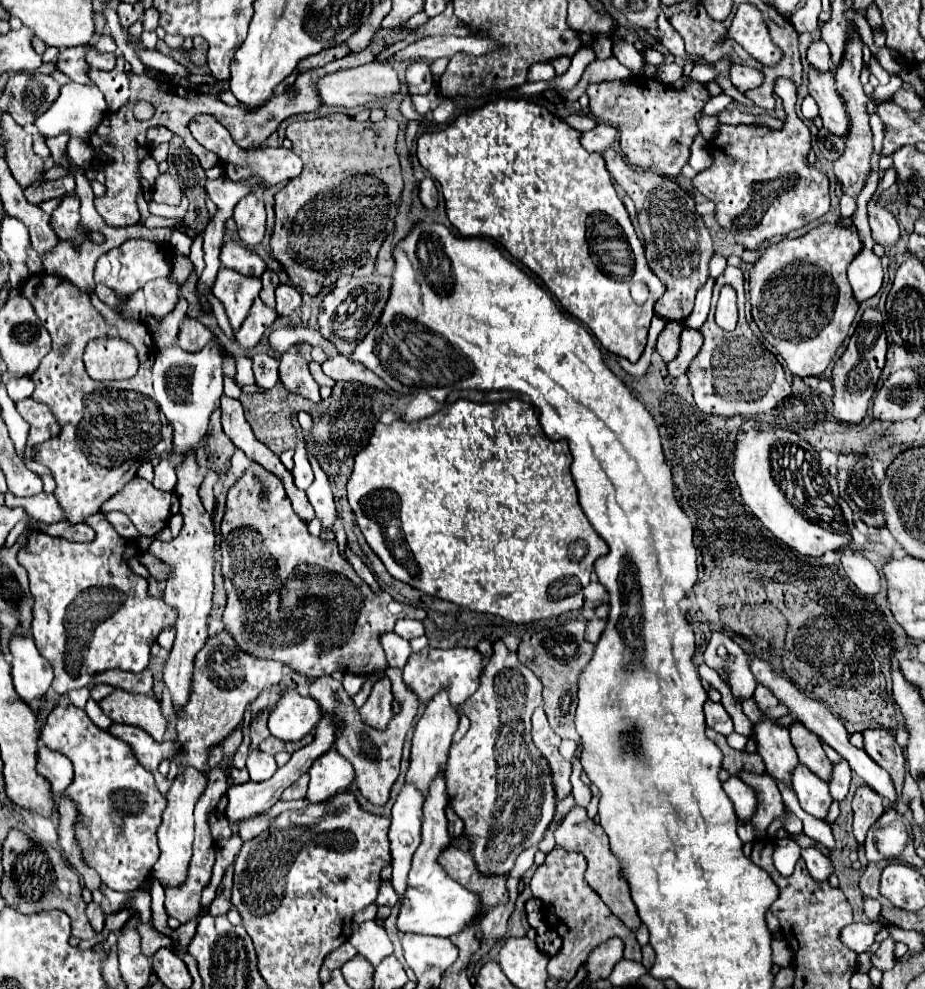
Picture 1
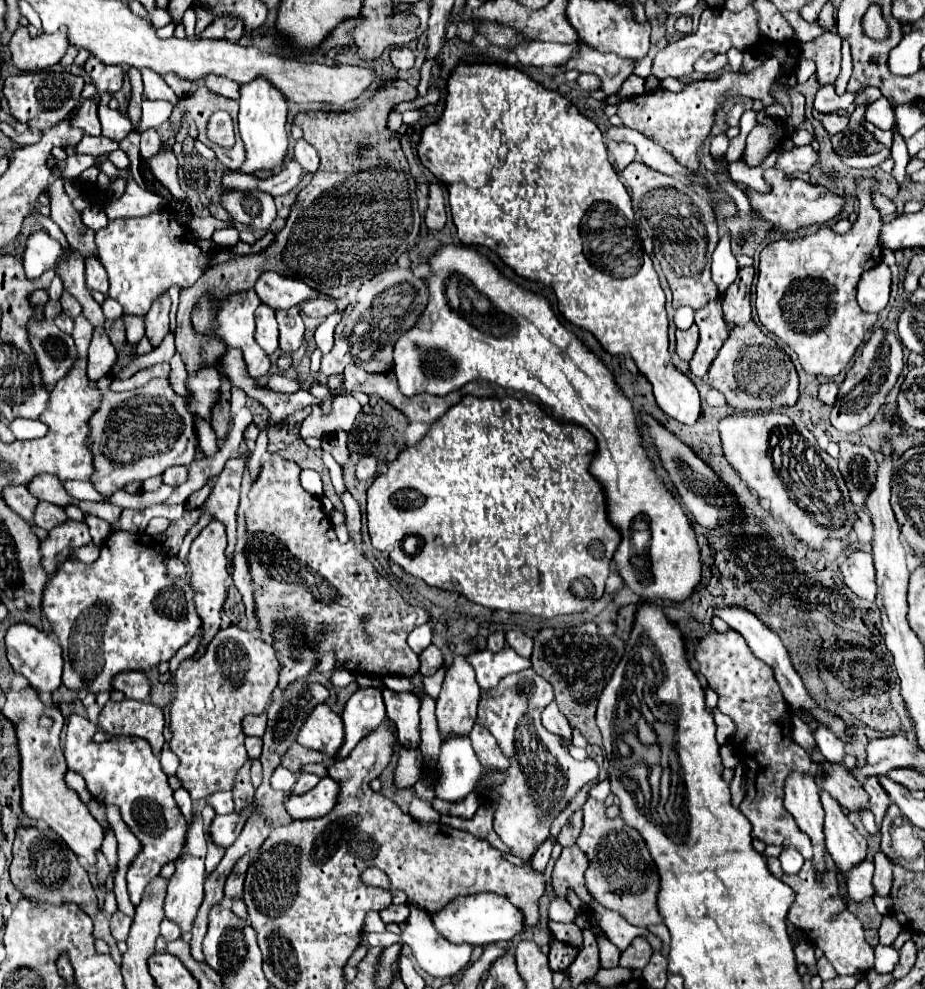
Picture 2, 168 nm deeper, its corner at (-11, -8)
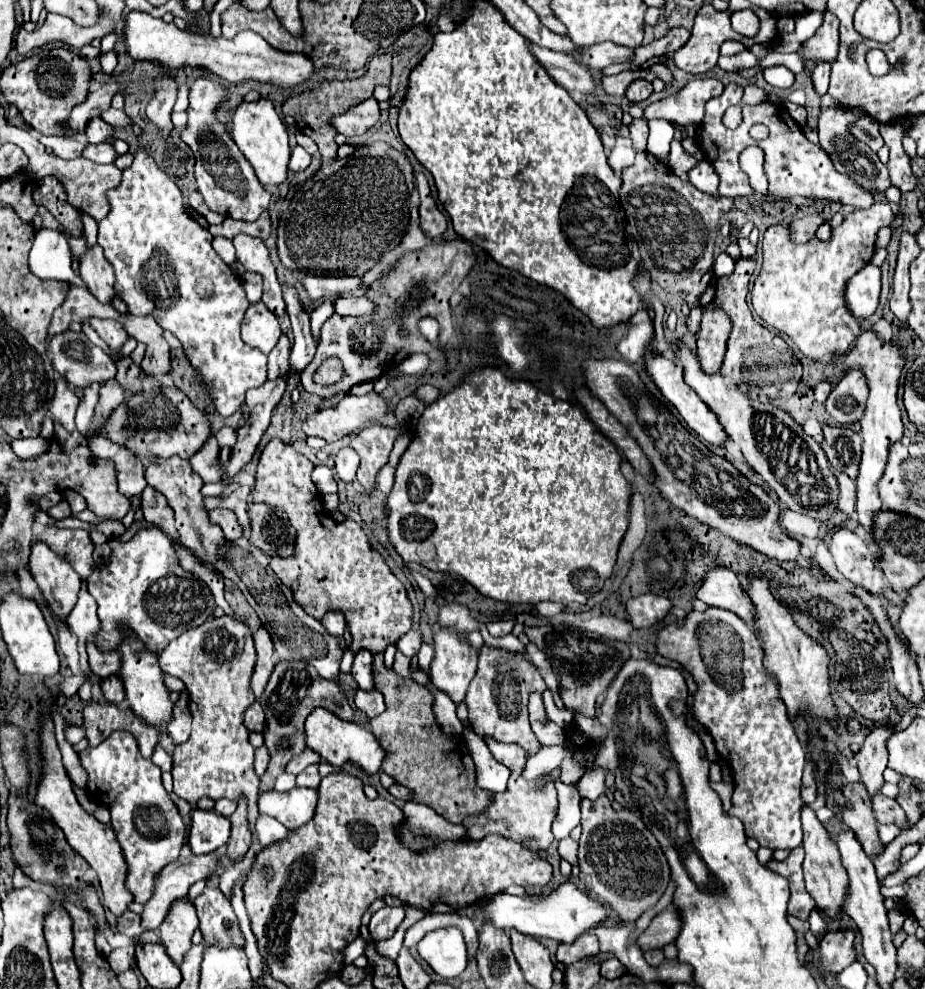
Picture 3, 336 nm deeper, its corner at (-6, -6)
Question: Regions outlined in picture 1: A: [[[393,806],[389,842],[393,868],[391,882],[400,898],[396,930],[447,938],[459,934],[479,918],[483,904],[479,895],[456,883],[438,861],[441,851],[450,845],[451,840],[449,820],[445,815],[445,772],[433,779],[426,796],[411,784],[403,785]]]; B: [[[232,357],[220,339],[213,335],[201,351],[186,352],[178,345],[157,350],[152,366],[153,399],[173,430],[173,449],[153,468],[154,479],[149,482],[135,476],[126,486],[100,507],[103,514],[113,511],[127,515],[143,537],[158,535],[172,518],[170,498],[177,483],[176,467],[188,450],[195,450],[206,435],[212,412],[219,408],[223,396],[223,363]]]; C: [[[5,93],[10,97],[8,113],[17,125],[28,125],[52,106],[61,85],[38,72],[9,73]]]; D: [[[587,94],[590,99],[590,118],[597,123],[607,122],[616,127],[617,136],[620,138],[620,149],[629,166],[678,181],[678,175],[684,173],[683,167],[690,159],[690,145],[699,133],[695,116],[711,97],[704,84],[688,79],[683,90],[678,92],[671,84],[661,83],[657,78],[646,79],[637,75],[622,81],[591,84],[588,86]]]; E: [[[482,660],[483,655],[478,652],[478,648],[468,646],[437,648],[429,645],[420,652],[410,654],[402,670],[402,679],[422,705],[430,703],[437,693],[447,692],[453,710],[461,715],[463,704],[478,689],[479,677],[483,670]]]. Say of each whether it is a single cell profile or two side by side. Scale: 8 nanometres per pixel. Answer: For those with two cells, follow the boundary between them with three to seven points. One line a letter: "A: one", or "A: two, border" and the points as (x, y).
A: two, border (425, 796), (422, 803), (420, 841), (413, 852), (406, 877), (405, 889), (400, 898)
B: two, border (151, 481), (156, 488), (173, 491)
C: one
D: one
E: one

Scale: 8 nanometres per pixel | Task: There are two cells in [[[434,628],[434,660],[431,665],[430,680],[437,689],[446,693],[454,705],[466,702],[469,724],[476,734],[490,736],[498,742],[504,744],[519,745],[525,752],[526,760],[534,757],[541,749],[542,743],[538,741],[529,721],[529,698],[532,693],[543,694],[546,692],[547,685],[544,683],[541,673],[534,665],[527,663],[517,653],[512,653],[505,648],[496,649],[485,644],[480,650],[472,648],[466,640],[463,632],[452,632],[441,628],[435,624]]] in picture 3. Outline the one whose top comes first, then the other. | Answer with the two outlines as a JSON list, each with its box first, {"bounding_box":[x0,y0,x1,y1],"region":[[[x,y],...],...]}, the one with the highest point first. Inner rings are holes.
[{"bounding_box":[430,624,479,705],"region":[[[435,624],[434,628],[434,660],[431,665],[430,680],[437,689],[446,693],[454,705],[460,705],[465,702],[466,693],[469,692],[471,681],[475,677],[477,670],[477,659],[479,650],[472,648],[466,640],[466,634],[463,632],[452,632],[441,628]]]},{"bounding_box":[465,644,548,760],"region":[[[484,644],[479,650],[477,670],[465,699],[468,708],[469,724],[475,733],[481,734],[481,736],[490,736],[504,744],[519,745],[523,752],[525,752],[526,760],[534,757],[543,746],[536,738],[532,726],[530,726],[528,705],[532,693],[543,694],[548,690],[546,683],[544,683],[544,678],[540,674],[534,665],[527,663],[517,653],[512,653],[505,648],[496,649],[488,647]]]}]

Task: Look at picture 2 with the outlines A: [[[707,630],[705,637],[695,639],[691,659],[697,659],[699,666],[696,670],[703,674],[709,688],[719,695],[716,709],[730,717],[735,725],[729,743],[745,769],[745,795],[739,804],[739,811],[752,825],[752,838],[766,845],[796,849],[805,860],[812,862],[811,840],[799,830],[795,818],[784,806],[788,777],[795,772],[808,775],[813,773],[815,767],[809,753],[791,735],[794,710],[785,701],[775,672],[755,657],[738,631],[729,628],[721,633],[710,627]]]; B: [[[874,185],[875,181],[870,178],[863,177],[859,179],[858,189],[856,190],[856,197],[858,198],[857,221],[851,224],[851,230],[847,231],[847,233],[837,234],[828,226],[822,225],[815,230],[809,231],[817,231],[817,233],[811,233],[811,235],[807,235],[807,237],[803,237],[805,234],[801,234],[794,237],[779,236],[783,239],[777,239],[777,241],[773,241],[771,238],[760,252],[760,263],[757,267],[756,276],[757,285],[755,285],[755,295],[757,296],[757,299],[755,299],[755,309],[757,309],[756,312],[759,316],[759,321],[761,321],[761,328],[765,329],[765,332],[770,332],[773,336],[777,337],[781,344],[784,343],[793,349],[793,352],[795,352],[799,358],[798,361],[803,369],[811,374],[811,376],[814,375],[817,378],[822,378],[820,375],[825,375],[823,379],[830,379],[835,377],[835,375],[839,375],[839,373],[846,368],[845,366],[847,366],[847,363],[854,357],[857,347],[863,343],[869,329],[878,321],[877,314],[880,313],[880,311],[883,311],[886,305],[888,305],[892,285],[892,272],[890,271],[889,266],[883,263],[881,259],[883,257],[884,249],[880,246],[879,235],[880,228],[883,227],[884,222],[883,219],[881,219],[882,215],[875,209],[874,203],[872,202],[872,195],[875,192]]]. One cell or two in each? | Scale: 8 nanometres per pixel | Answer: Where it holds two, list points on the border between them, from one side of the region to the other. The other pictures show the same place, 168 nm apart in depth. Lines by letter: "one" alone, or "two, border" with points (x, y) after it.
A: one
B: two, border (881, 262), (867, 269), (859, 277), (855, 294), (856, 302), (865, 312), (876, 314)

